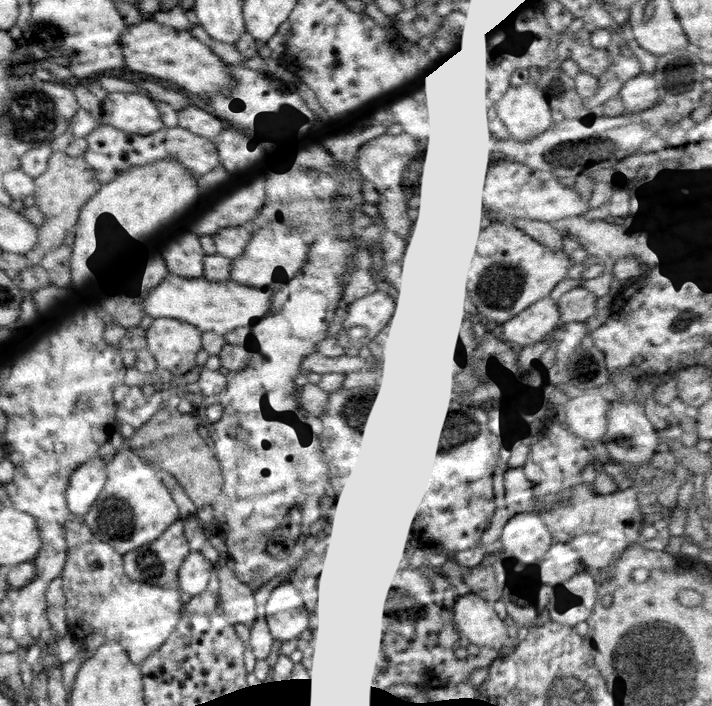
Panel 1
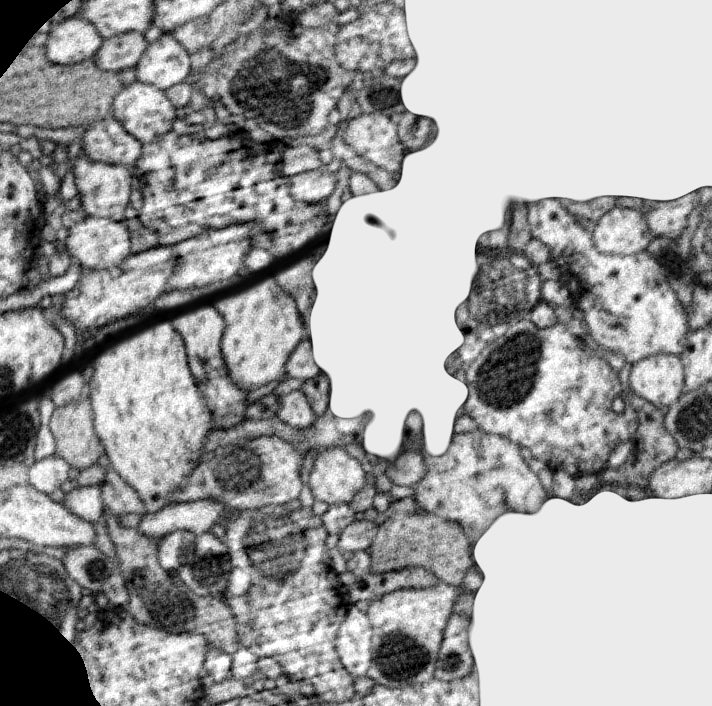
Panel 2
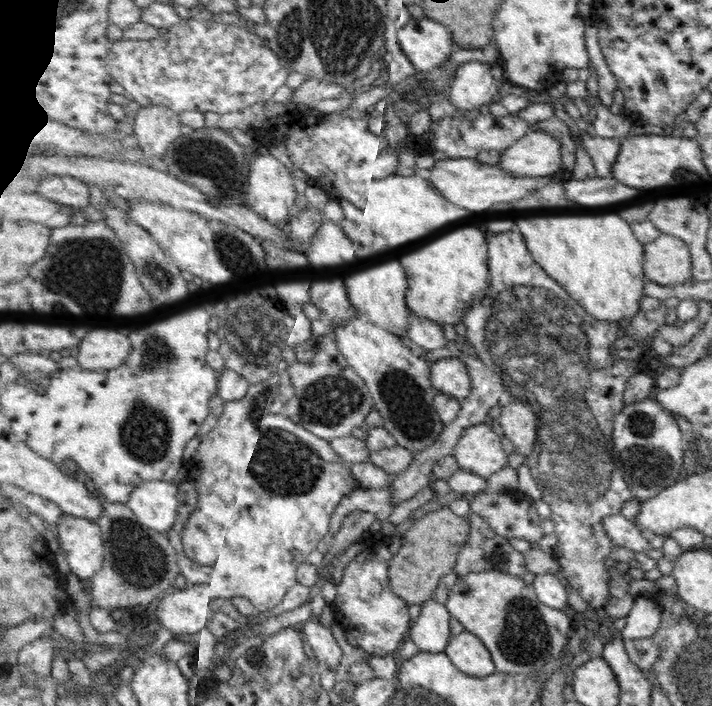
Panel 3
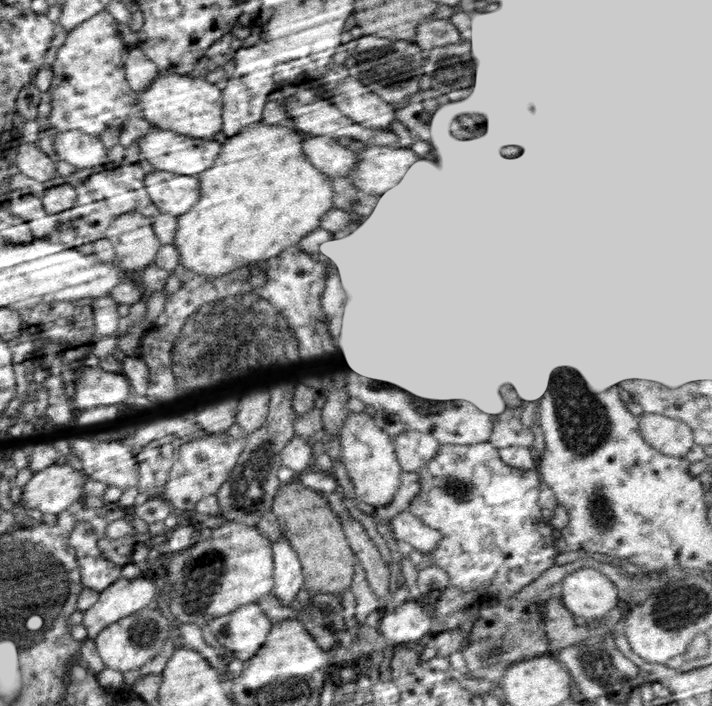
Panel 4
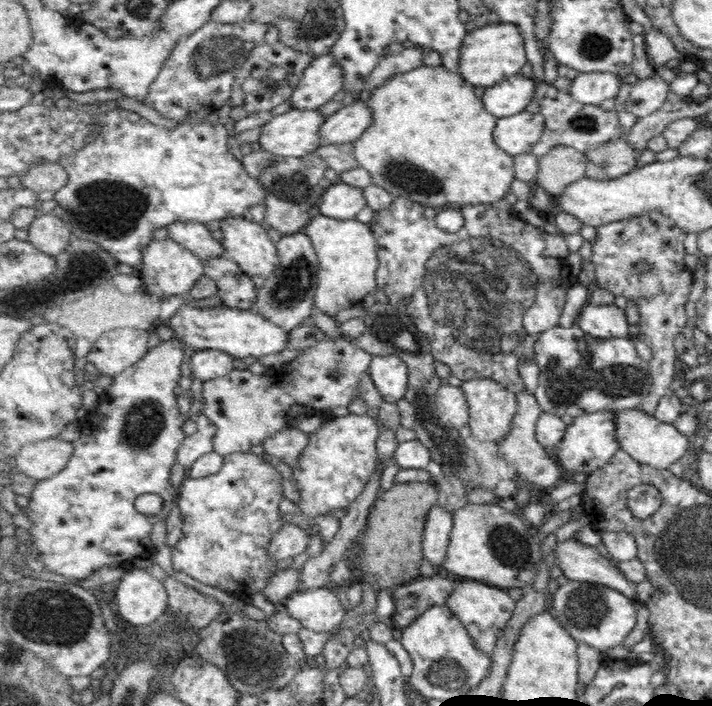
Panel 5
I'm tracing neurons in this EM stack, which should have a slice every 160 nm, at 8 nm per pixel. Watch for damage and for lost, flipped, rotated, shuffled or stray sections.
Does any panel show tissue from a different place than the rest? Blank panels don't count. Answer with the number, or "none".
none

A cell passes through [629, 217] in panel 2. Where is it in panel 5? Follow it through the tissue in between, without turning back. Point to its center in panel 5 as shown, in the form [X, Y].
[39, 460]

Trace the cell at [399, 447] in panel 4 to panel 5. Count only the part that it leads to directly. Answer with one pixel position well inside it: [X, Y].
[285, 445]

